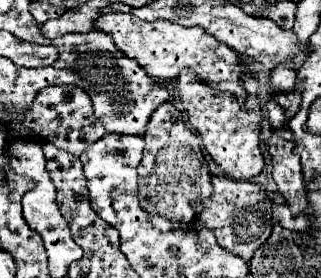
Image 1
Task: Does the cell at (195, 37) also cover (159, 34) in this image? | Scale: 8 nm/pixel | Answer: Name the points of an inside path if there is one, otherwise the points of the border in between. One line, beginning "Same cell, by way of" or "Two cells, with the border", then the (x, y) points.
Same cell, by way of (171, 45)

